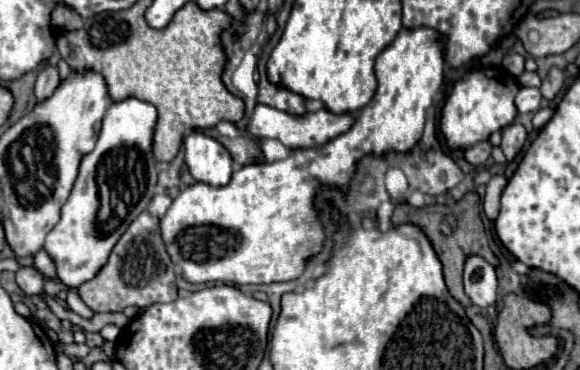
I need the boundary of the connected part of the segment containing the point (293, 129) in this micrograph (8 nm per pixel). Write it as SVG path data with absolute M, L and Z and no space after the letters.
M259 103L253 111L251 121L249 121L249 131L257 139L279 139L287 147L307 149L307 147L315 147L315 143L325 145L327 141L349 131L353 121L355 121L353 113L331 113L329 109L321 109L317 113L305 113L303 117L295 117L295 115L285 113L285 111L279 111L279 109L273 109L273 107Z

